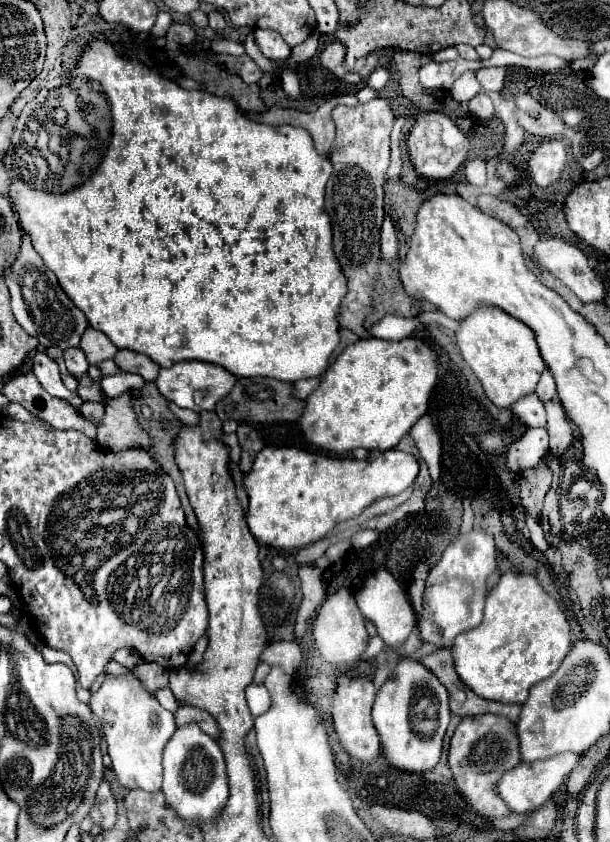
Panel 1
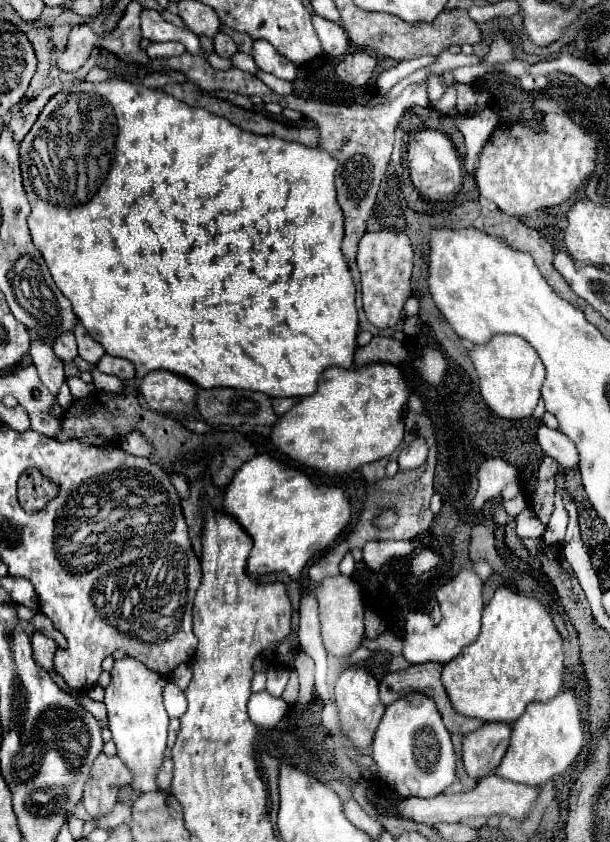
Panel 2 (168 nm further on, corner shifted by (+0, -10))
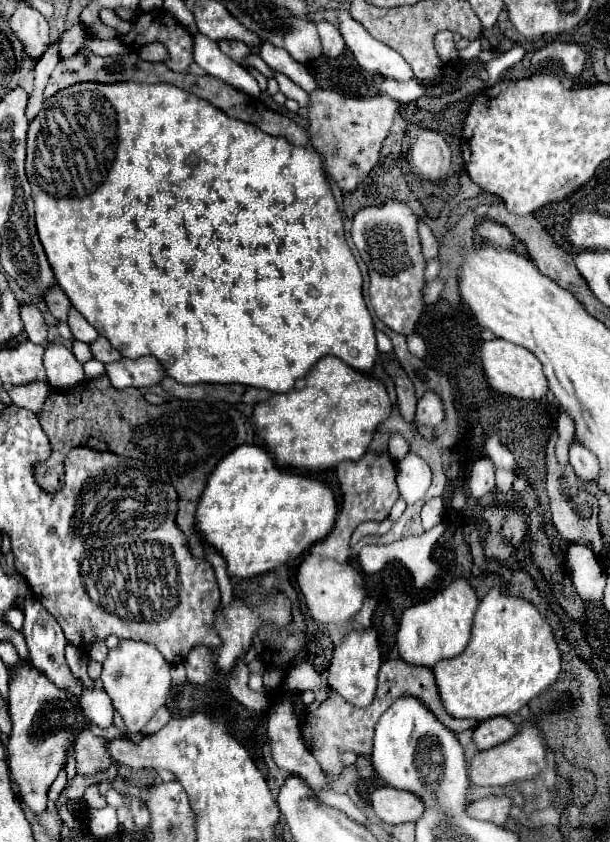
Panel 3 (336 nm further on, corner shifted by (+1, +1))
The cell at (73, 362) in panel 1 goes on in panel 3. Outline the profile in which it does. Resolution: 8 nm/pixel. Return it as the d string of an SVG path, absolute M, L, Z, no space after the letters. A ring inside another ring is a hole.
M53 287L47 295L45 295L45 301L47 301L47 307L51 311L51 315L61 321L61 323L67 323L67 313L71 309L71 301L69 297L61 291L61 287Z

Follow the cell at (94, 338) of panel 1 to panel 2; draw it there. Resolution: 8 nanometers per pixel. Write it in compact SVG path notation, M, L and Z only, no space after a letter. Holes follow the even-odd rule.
M80 322L74 326L74 336L76 336L76 342L78 342L78 354L88 364L98 364L100 356L104 356L104 348L96 340L92 340L88 336L88 332L84 332L84 326Z

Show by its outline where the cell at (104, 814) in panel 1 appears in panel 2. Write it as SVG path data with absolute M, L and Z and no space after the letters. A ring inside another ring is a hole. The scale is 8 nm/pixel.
M100 756L94 760L88 784L84 786L82 804L92 818L100 818L112 810L116 804L118 790L126 784L132 784L132 772L122 764L118 756Z

